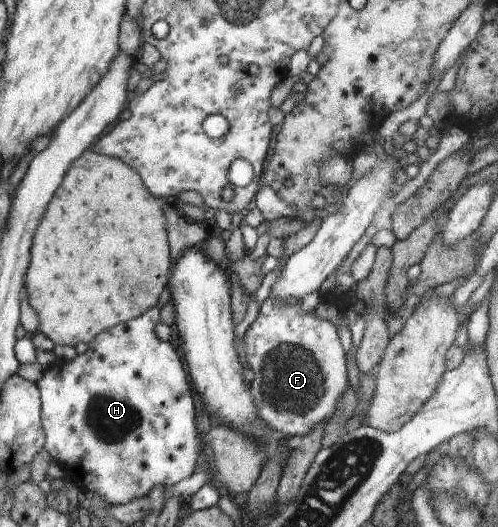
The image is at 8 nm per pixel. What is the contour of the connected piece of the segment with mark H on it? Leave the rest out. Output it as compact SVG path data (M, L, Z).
M156 305L156 308L150 308L148 312L144 312L138 318L102 331L96 339L87 344L88 349L84 354L77 355L71 361L54 360L50 366L44 369L41 380L37 382L41 391L42 424L46 424L46 452L66 471L67 478L71 478L86 490L92 490L94 494L98 494L102 500L106 500L111 505L127 504L135 498L142 498L142 496L147 500L149 492L156 485L172 486L190 478L198 470L196 469L198 456L203 451L203 439L196 430L196 418L194 417L196 416L194 408L198 404L192 396L193 391L188 378L186 378L182 360L176 350L170 346L170 343L160 340L156 334L156 324L160 322L160 310L161 308Z

